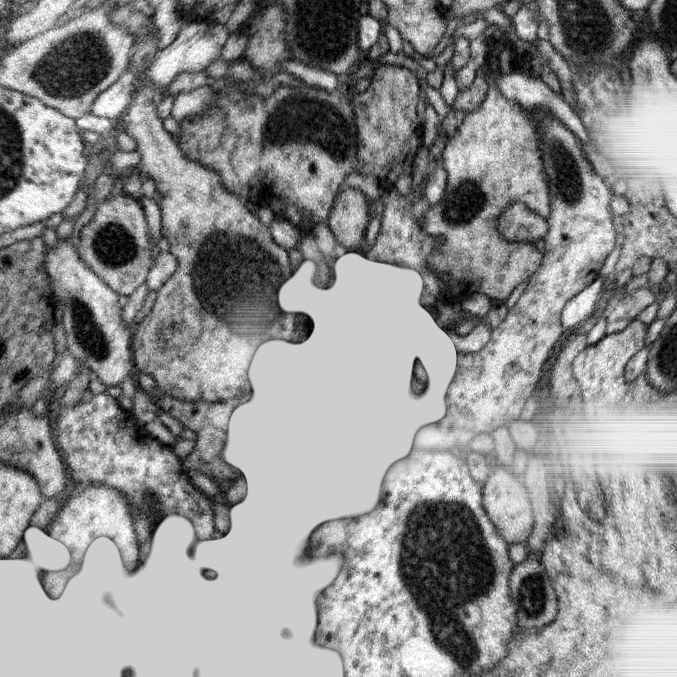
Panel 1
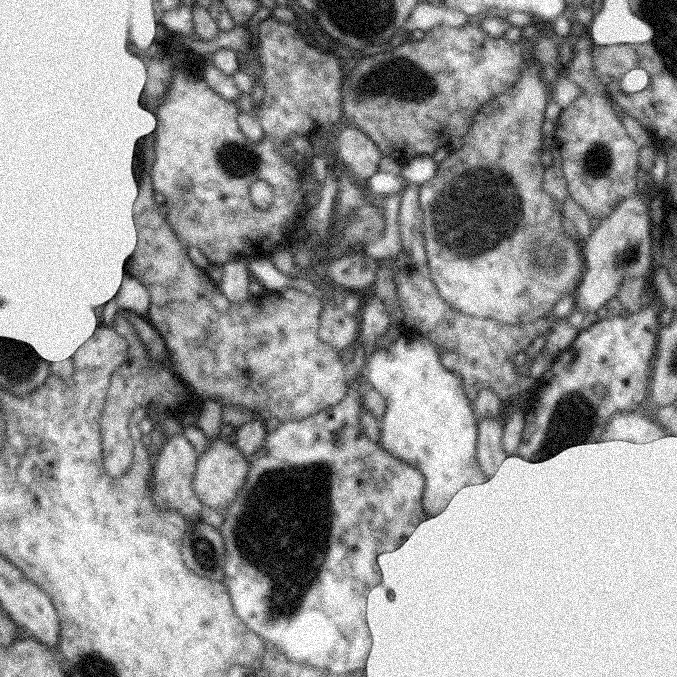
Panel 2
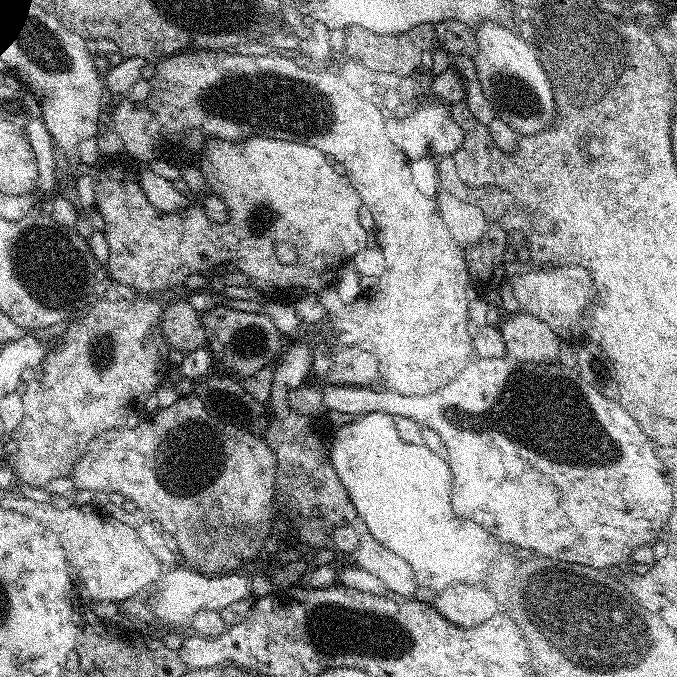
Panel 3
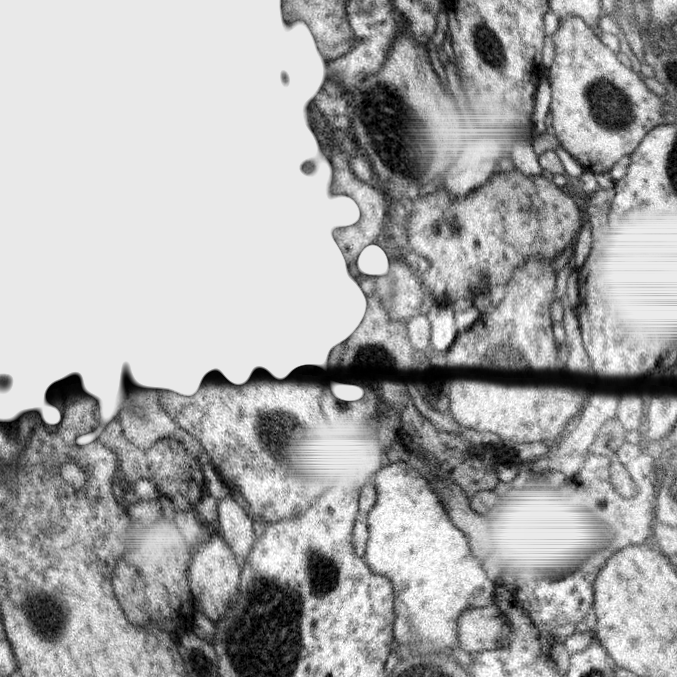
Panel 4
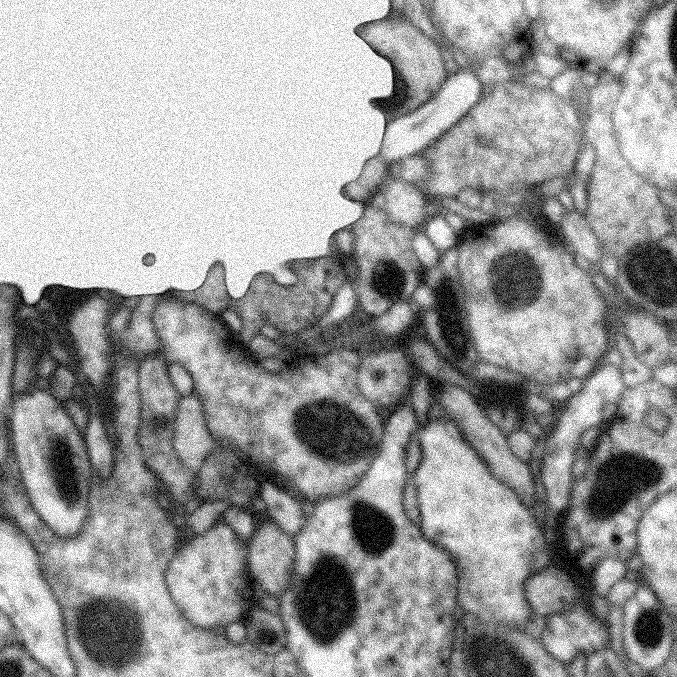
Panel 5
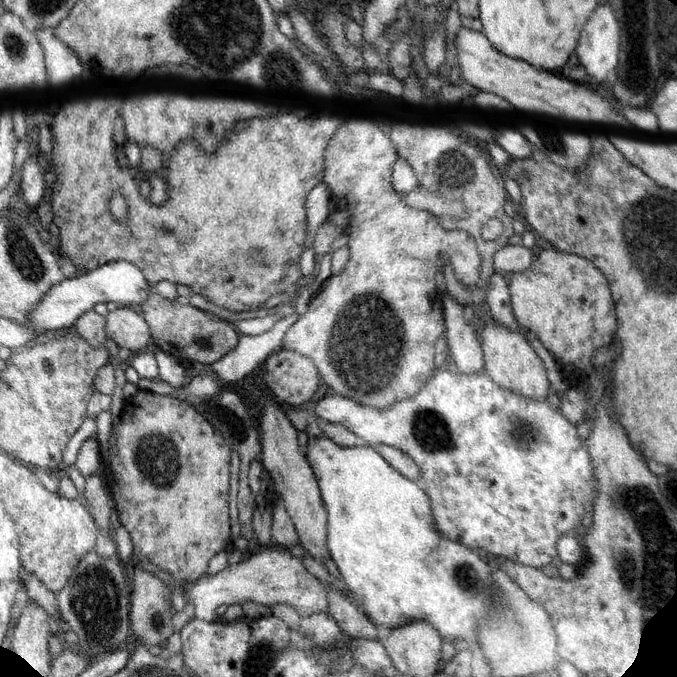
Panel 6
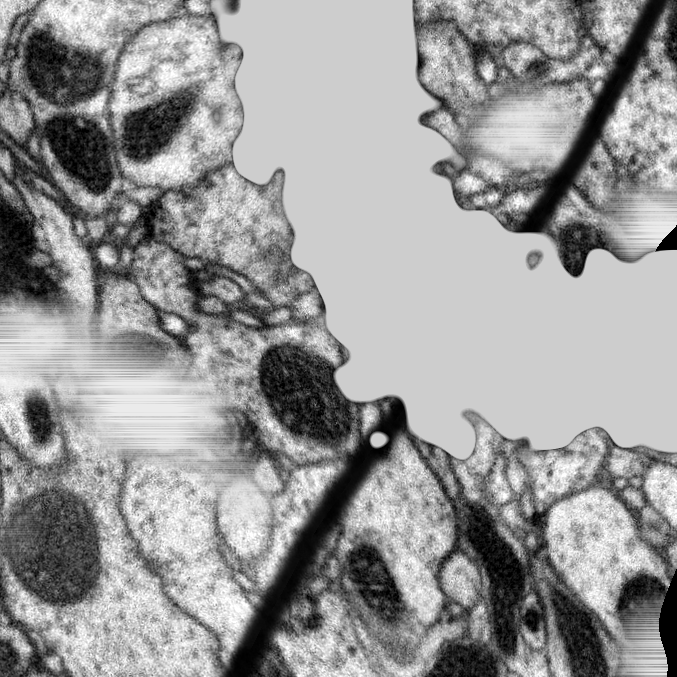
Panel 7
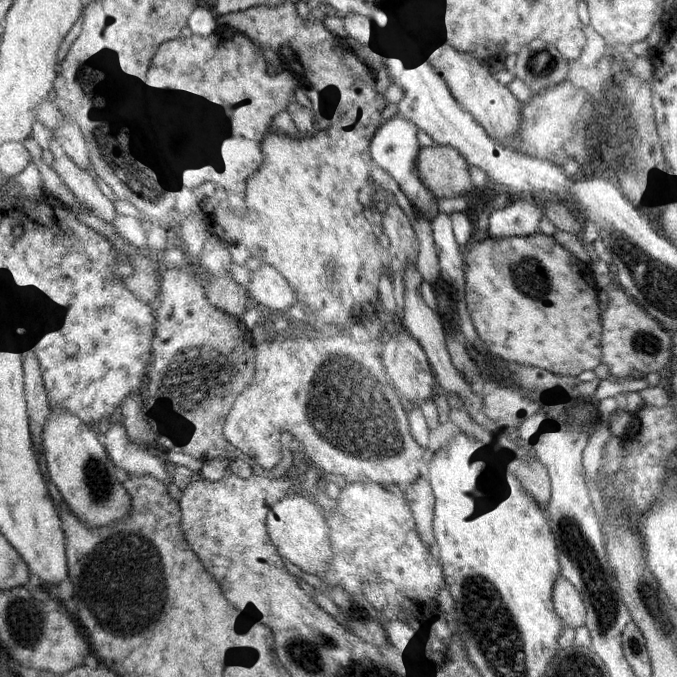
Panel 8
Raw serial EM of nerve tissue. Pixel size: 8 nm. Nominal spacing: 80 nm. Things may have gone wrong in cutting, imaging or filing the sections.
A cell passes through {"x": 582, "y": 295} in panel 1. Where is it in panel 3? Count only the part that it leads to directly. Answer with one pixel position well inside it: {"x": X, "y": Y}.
{"x": 425, "y": 172}

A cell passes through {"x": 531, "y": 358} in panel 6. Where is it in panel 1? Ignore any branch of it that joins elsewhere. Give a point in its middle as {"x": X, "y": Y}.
{"x": 506, "y": 503}

